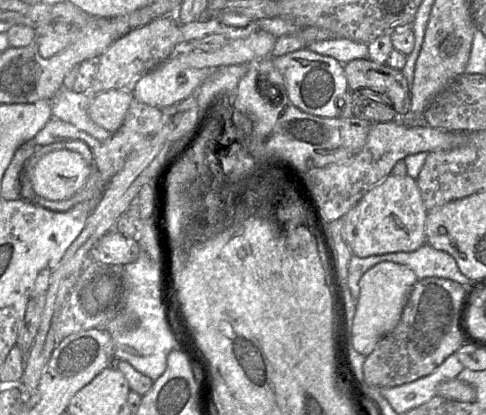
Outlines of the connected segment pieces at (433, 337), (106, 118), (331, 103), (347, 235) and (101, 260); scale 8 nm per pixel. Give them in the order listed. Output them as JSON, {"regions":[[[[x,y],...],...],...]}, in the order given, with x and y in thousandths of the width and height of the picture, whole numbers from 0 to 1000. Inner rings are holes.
{"regions":[[[[903,667],[860,672],[848,694],[815,788],[790,807],[747,875],[747,911],[759,930],[811,933],[885,901],[953,831],[940,793],[940,747],[957,692]]],[[[224,217],[189,229],[179,260],[185,287],[226,320],[239,318],[253,299],[274,222]]],[[[634,116],[560,137],[560,147],[586,190],[591,231],[605,255],[623,270],[665,284],[698,282],[695,241],[704,243],[718,217],[704,152]]],[[[800,422],[761,455],[704,528],[704,573],[726,614],[757,619],[854,605],[877,586],[877,506],[856,431]]],[[[239,554],[220,561],[189,602],[187,629],[202,636],[255,641],[286,619],[286,588]]]]}

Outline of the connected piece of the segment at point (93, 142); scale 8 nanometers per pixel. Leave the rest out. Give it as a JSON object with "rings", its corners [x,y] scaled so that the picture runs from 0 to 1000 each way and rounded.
{"rings":[[[105,282],[68,337],[78,354],[132,337],[165,337],[177,345],[187,359],[193,359],[204,357],[210,345],[181,320],[117,282]]]}

